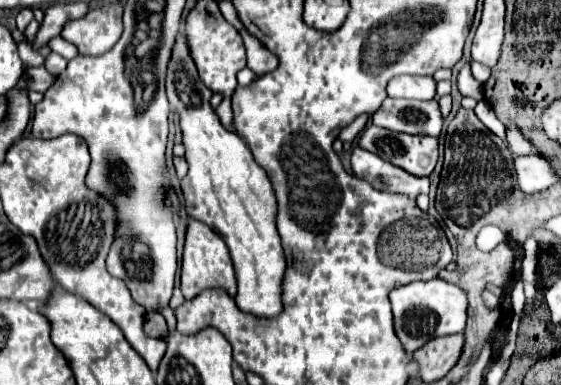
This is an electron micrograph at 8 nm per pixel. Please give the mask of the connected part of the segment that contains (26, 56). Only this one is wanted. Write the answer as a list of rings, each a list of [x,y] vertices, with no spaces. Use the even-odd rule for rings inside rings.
[[[30,41],[26,43],[18,43],[18,53],[20,53],[20,59],[32,67],[38,67],[38,65],[44,65],[44,57],[42,55],[36,55],[30,47]]]

